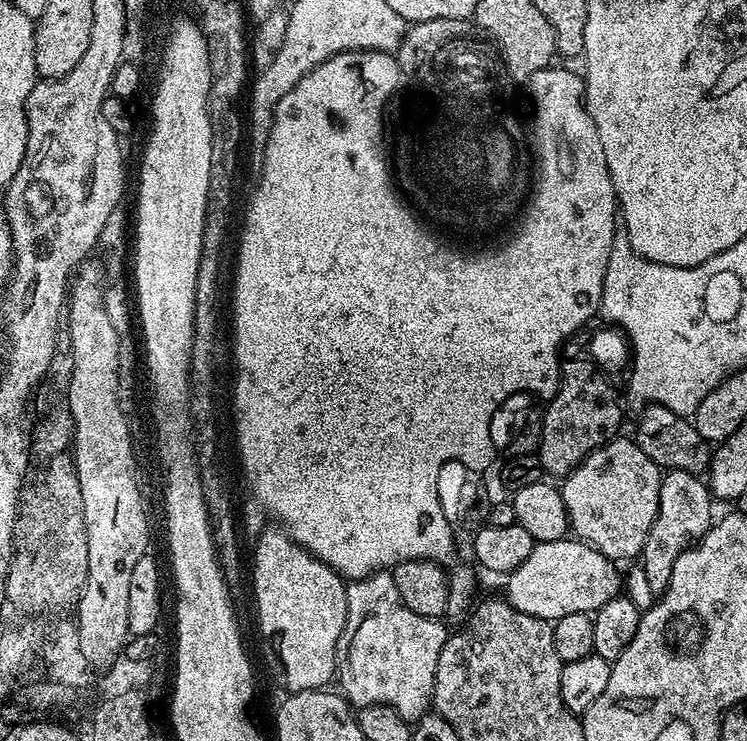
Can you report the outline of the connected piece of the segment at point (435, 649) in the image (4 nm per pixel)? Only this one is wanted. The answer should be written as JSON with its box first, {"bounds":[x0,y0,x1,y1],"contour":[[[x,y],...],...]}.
{"bounds":[336,570,450,722],"contour":[[[388,570],[375,572],[365,580],[353,580],[347,590],[346,626],[336,651],[339,691],[357,709],[385,704],[409,722],[419,720],[432,704],[438,654],[442,654],[442,646],[450,635],[449,629],[444,629],[445,621],[414,614],[402,602],[402,594],[398,594]]]}

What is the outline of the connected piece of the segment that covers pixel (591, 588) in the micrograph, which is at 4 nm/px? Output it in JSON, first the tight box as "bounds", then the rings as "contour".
{"bounds":[506,538,622,622],"contour":[[[565,538],[554,542],[539,542],[530,558],[513,572],[507,573],[506,599],[518,610],[534,618],[554,622],[566,614],[586,612],[594,614],[606,602],[622,592],[622,572],[617,565],[583,540]]]}

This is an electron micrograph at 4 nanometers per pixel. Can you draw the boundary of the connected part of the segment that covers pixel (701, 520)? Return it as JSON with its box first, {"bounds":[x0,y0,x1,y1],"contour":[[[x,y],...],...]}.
{"bounds":[642,471,714,594],"contour":[[[665,471],[660,482],[658,514],[648,531],[642,553],[642,565],[650,588],[656,594],[666,590],[670,574],[674,574],[674,562],[692,547],[694,542],[703,540],[714,523],[712,516],[714,497],[705,481],[697,473]]]}

